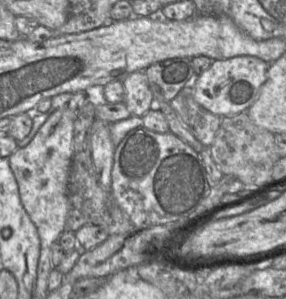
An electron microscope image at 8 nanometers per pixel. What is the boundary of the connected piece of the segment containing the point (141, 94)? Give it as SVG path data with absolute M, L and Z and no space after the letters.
M145 71L130 73L122 83L125 90L123 103L132 116L142 117L154 107L154 96L149 87Z

